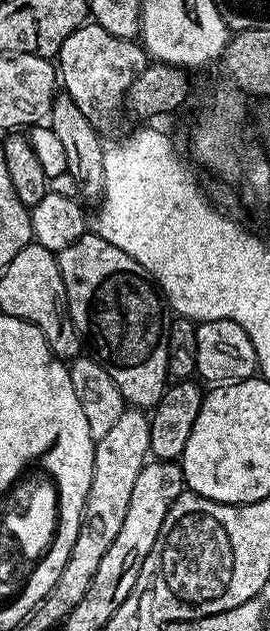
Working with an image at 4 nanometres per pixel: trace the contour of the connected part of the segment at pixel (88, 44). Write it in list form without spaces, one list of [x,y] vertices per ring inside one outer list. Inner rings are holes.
[[[87,21],[73,31],[64,45],[60,45],[56,70],[65,94],[76,101],[76,109],[80,109],[90,123],[97,124],[98,119],[108,118],[110,111],[123,106],[124,97],[132,81],[136,81],[140,65],[145,64],[147,59],[145,50],[135,40],[112,37],[108,29]]]

